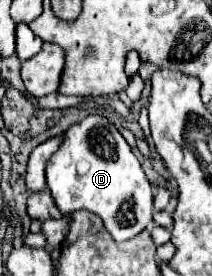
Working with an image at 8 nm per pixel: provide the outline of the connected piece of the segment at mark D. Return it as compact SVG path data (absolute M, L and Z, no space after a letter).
M99 113L87 115L65 131L61 149L49 159L47 185L61 213L85 209L99 215L115 241L135 237L151 221L151 183L125 137Z

